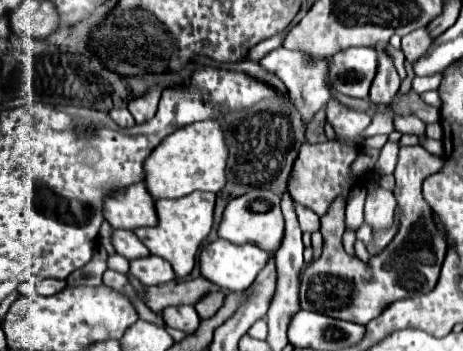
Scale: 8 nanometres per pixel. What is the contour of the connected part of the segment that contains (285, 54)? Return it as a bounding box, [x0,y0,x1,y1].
[258,48,332,124]

